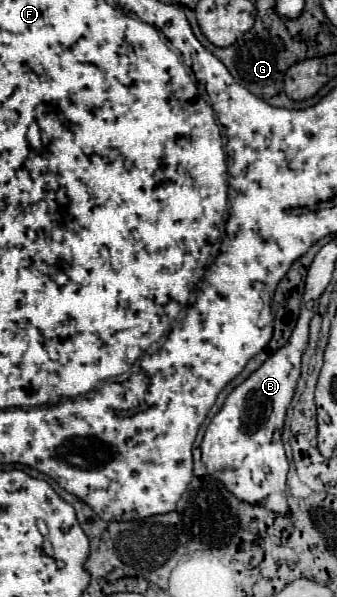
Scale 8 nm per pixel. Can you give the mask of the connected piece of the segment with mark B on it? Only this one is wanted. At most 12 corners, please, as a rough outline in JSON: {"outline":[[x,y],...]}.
{"outline":[[315,309],[201,442],[235,498],[287,512],[281,430]]}

